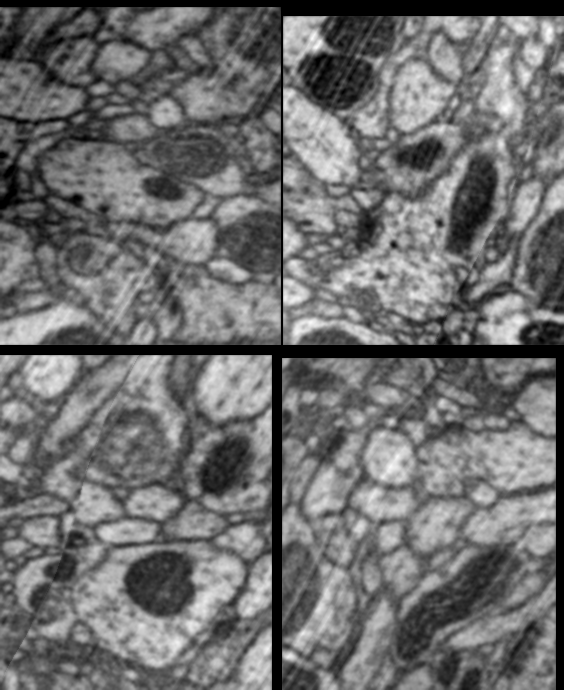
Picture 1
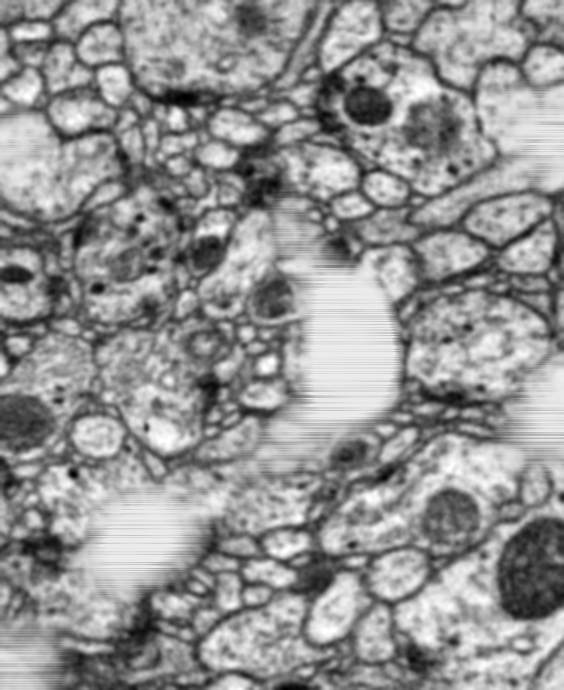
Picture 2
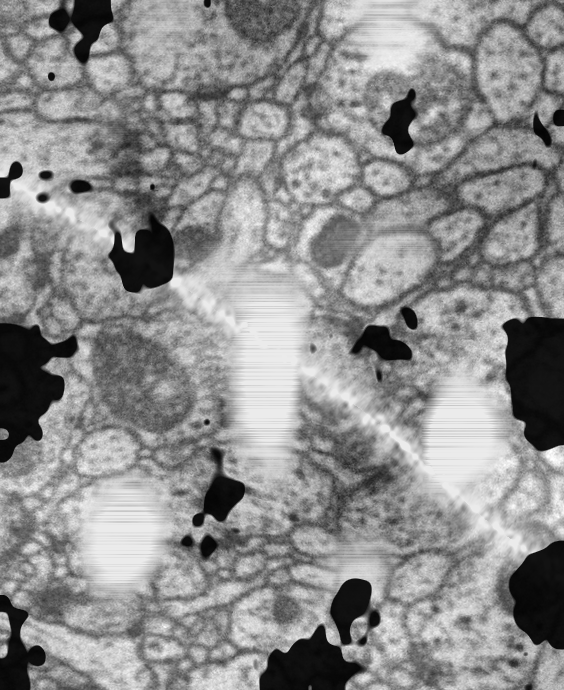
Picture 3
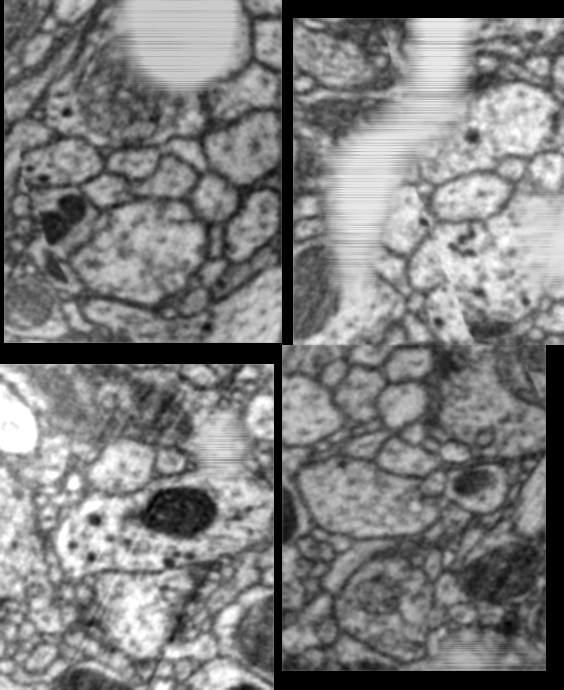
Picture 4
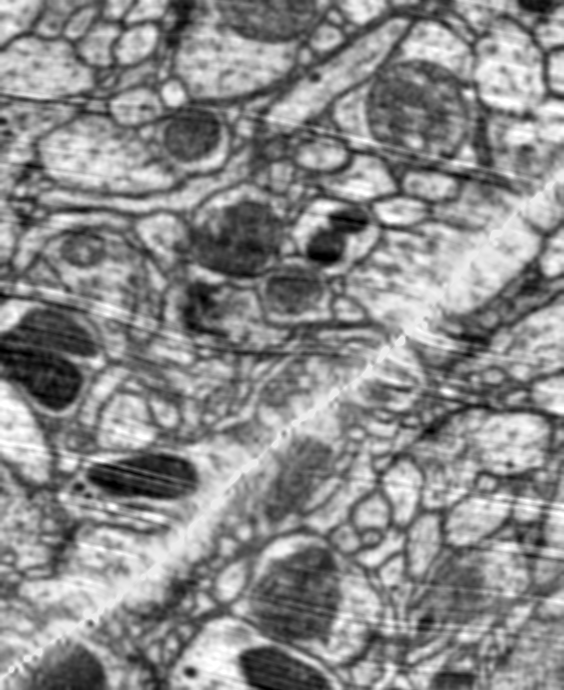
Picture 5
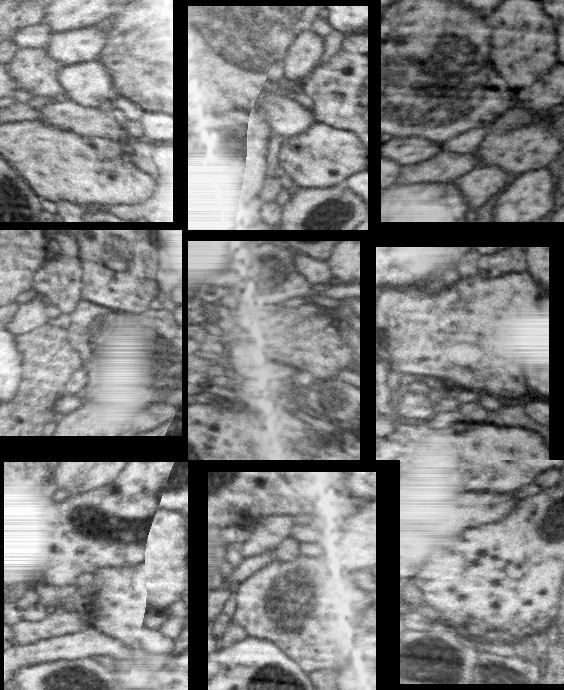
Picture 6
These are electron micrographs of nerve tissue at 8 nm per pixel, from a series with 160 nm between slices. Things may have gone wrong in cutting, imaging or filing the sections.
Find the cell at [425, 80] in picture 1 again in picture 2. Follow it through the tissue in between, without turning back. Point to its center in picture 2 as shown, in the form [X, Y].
[97, 435]

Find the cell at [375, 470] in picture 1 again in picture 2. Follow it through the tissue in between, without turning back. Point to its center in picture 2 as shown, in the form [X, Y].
[334, 611]

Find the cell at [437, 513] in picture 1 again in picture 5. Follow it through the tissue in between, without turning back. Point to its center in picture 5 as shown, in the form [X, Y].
[424, 539]

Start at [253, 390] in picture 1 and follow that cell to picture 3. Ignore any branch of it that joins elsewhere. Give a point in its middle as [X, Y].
[509, 68]

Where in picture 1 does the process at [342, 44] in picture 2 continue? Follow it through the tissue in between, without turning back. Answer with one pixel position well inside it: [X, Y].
[53, 365]

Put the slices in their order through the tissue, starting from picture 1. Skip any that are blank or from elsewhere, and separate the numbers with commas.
1, 5, 4, 6, 3, 2

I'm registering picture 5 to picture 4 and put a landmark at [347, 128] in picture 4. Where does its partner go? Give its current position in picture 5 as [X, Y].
[346, 415]

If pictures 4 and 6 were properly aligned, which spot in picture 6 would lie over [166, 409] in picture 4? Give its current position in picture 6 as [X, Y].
[152, 355]

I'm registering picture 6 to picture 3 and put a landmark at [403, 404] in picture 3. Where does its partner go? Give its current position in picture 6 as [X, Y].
[401, 391]

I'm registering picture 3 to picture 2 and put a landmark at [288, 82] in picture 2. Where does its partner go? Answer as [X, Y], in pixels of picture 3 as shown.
[288, 67]

